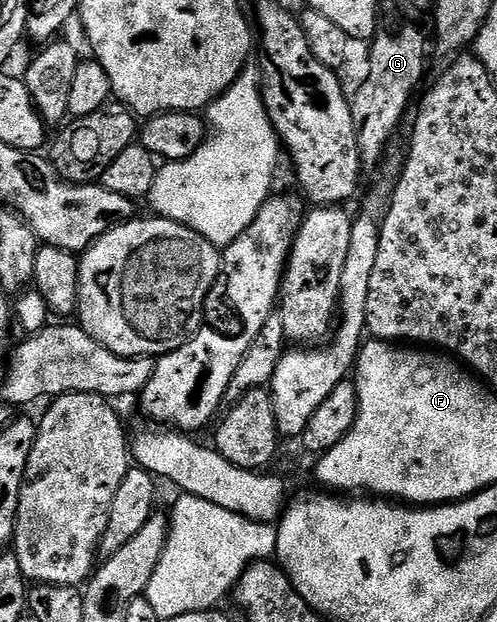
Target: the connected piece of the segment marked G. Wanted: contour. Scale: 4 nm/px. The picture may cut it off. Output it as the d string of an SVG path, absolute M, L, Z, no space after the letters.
M406 25L399 33L379 32L370 47L370 66L366 69L366 78L363 79L362 86L352 93L350 101L354 126L358 132L358 150L367 170L374 169L381 163L382 156L386 153L386 144L397 135L414 92L415 97L419 92L418 83L422 79L424 69L422 52L426 49L426 37L420 30Z

